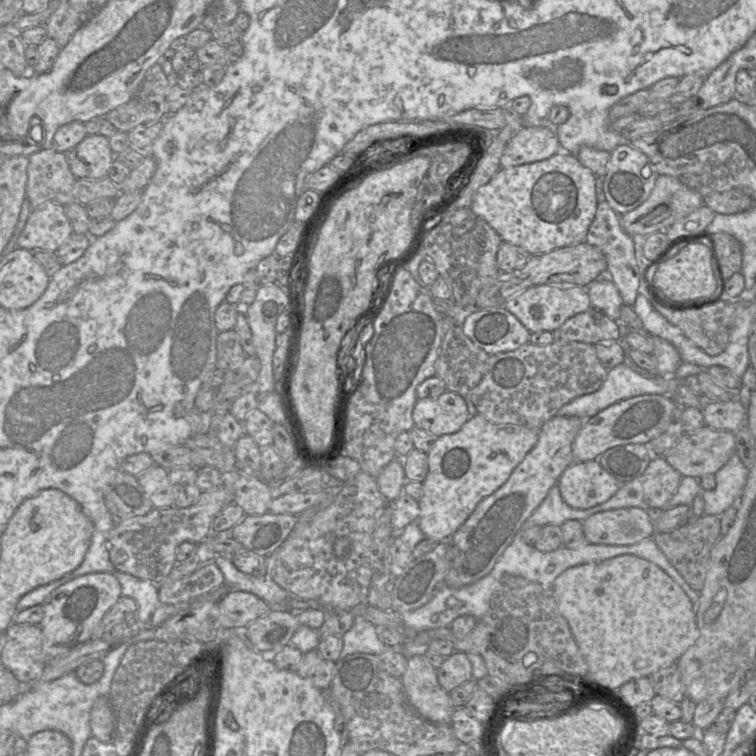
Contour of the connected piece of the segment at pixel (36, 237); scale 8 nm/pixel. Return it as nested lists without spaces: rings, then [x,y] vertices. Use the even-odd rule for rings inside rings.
[[[47,201],[33,208],[17,239],[17,247],[55,252],[73,233],[64,205]]]

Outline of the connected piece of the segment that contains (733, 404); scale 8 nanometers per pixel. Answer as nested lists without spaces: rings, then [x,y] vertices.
[[[736,397],[727,402],[708,402],[702,413],[705,425],[716,430],[734,432],[747,420],[747,407]]]

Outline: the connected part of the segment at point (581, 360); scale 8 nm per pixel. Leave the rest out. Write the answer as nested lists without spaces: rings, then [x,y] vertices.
[[[529,342],[513,351],[490,355],[485,375],[468,393],[468,397],[475,405],[477,413],[492,423],[540,429],[563,405],[598,390],[606,380],[608,371],[597,357],[595,344],[569,342],[538,345]]]

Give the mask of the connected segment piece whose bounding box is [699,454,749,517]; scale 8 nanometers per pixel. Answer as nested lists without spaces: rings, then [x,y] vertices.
[[[733,454],[715,474],[716,487],[703,490],[699,495],[705,504],[705,514],[720,517],[725,510],[737,505],[746,485],[749,470],[741,459]]]

